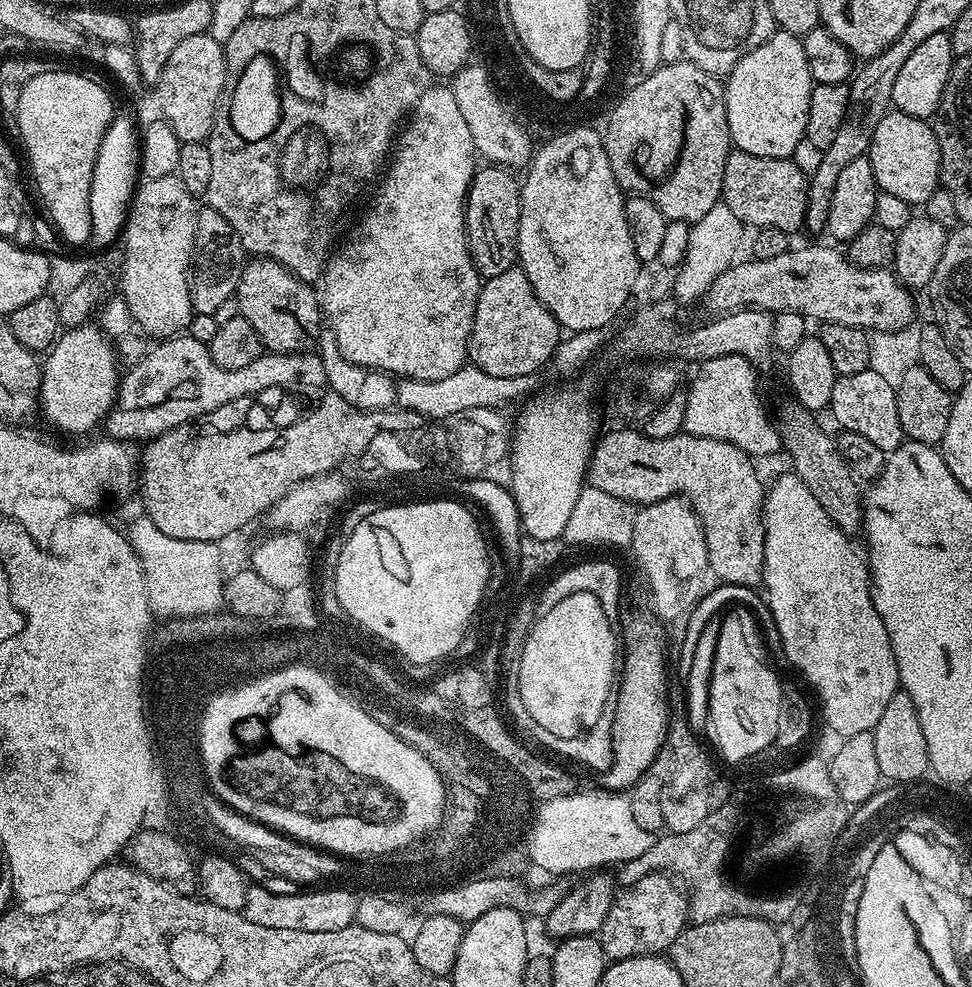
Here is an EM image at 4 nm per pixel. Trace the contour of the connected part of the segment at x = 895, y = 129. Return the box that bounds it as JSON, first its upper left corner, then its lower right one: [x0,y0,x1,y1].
[867,110,941,206]

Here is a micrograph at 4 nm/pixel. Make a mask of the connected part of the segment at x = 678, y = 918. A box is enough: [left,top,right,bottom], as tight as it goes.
[598,872,690,961]

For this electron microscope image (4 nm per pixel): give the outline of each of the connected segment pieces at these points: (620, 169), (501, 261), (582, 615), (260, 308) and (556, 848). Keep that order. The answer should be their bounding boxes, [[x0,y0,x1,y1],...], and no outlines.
[[602,62,733,226],[464,166,521,278],[522,590,618,738],[234,258,322,353],[526,790,653,877]]

